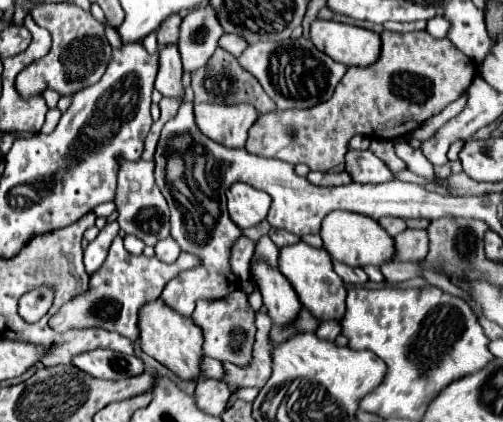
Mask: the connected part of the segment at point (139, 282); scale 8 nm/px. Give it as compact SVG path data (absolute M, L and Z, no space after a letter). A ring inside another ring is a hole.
M116 236L106 262L102 268L90 276L90 288L74 296L70 302L66 302L52 318L50 328L54 332L68 332L68 330L82 330L82 328L102 328L108 332L118 332L130 340L138 338L138 310L142 304L156 300L164 286L182 270L192 268L198 264L196 256L190 256L186 252L180 254L180 260L174 264L162 264L158 258L146 258L146 256L134 256L126 252L122 238Z

